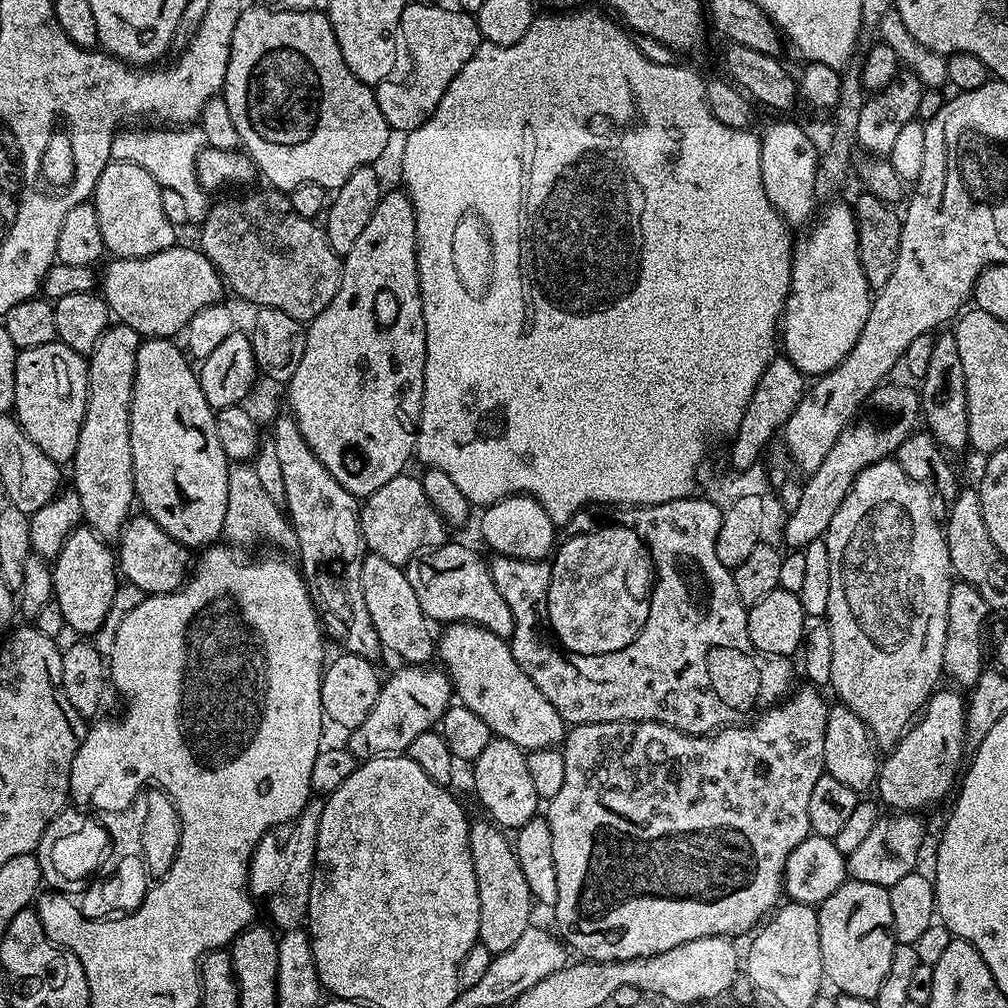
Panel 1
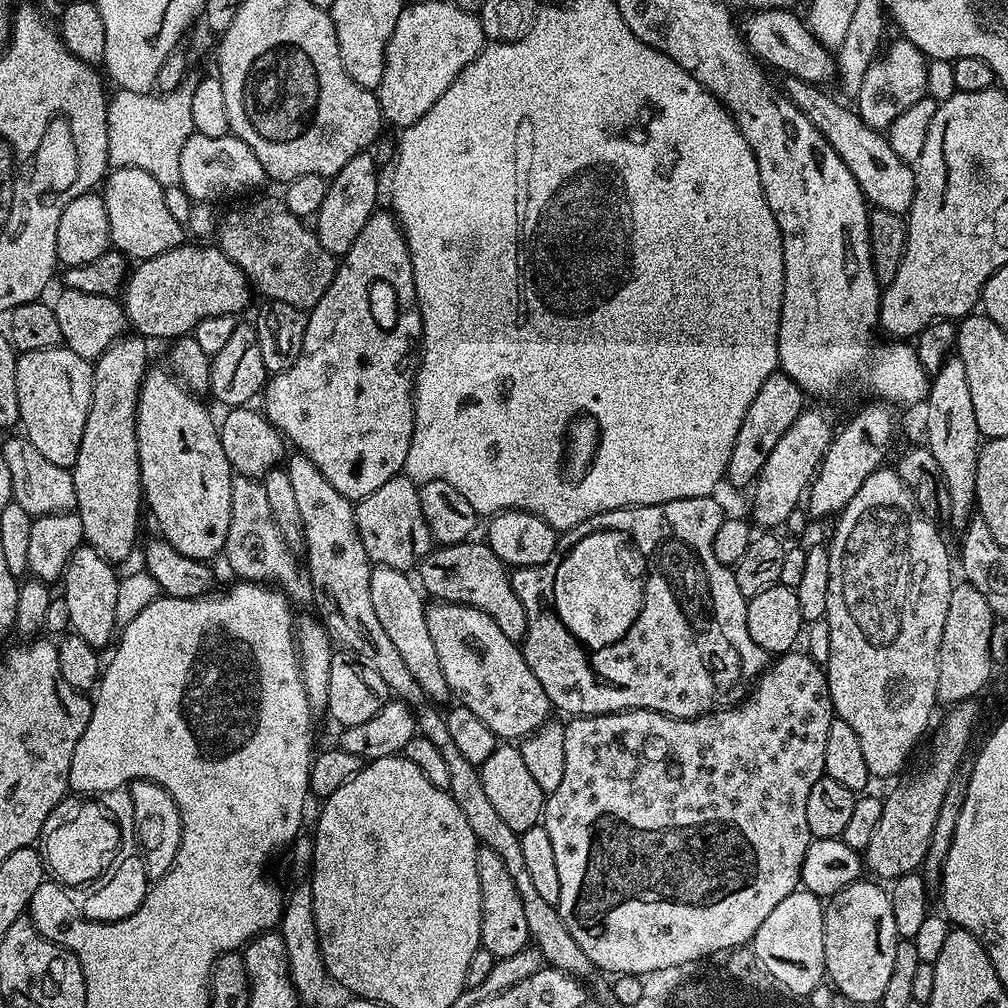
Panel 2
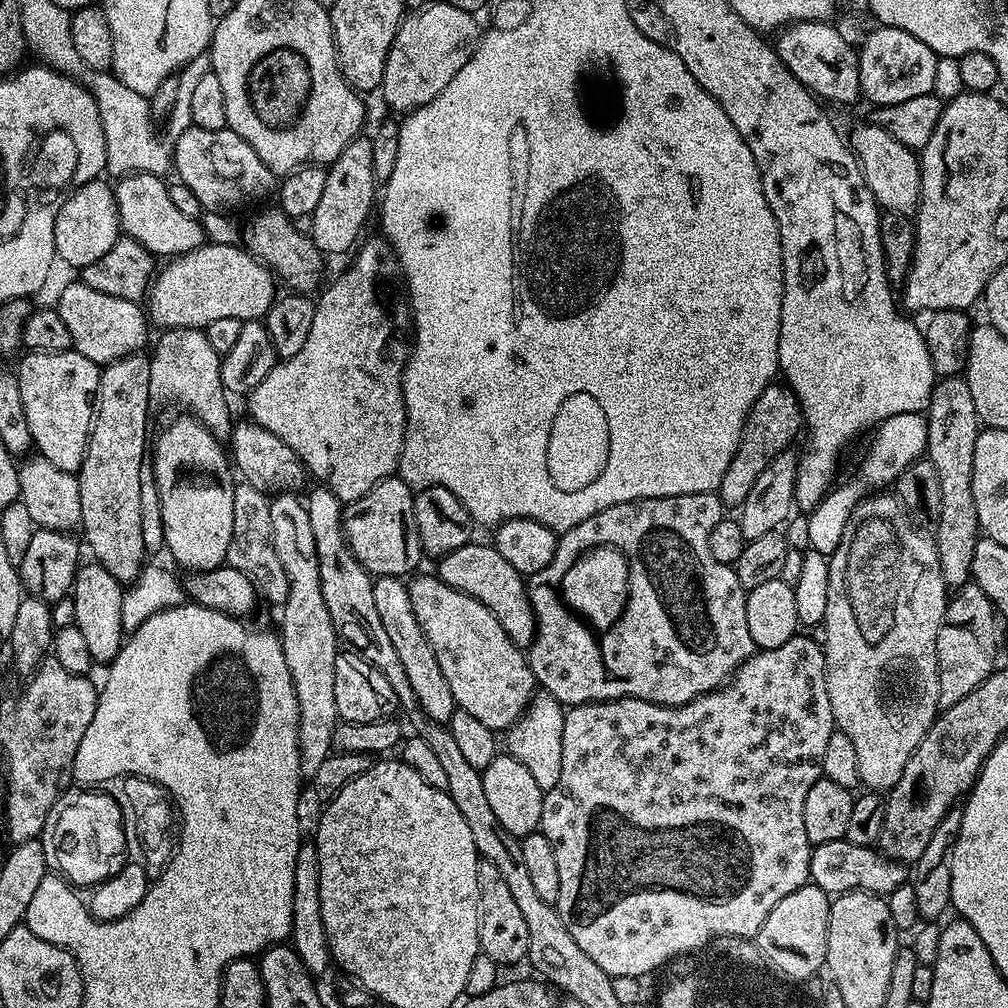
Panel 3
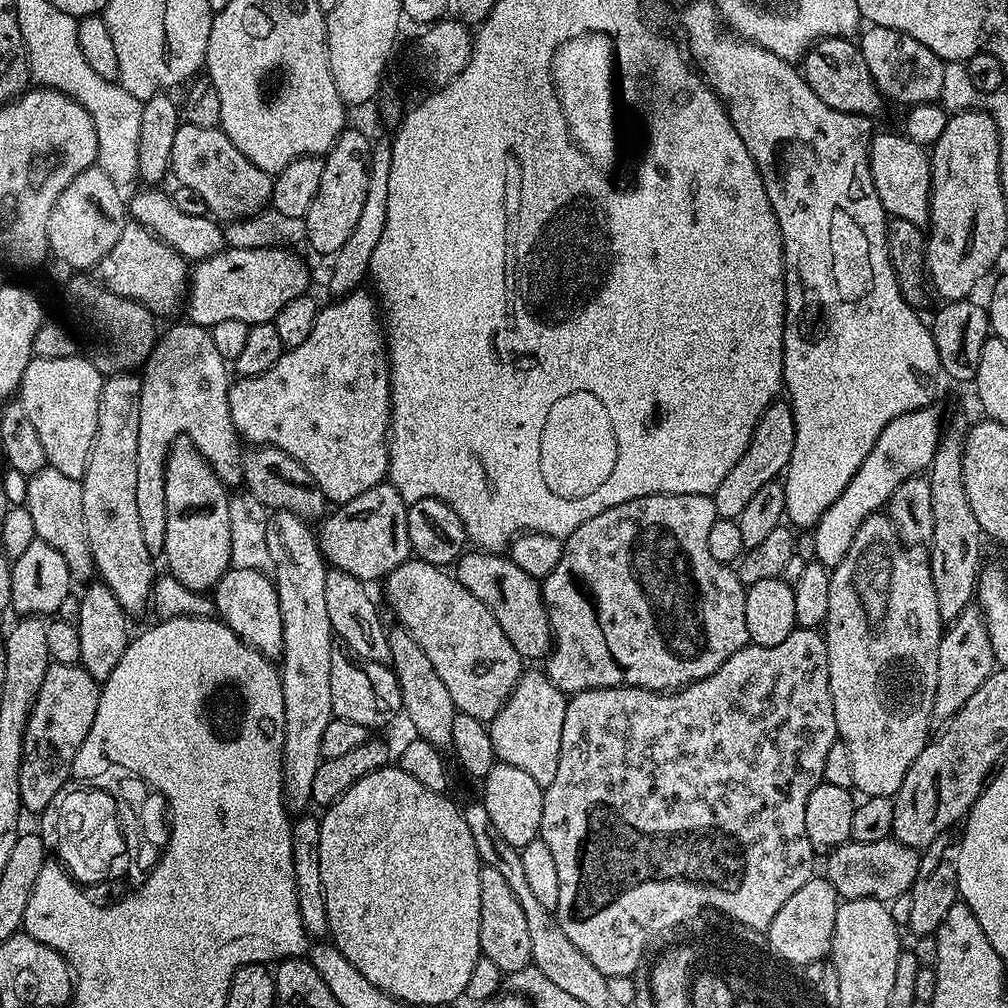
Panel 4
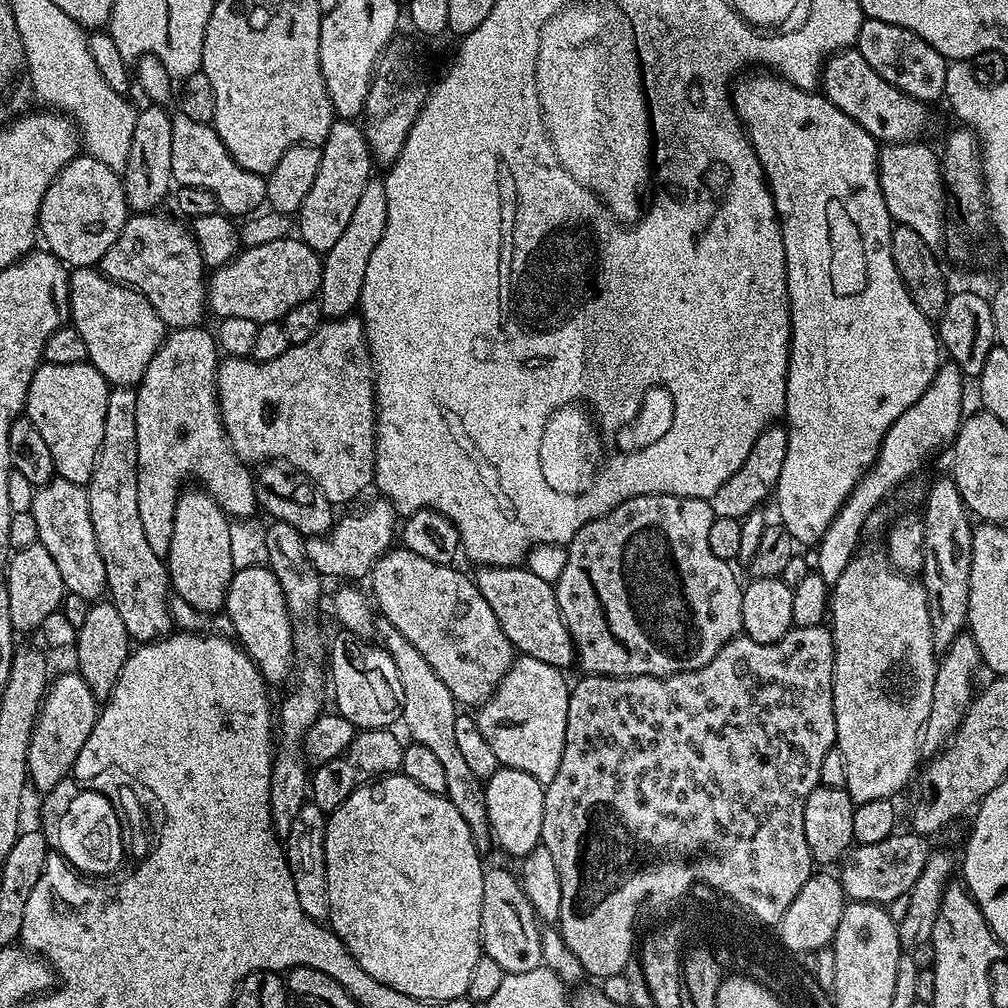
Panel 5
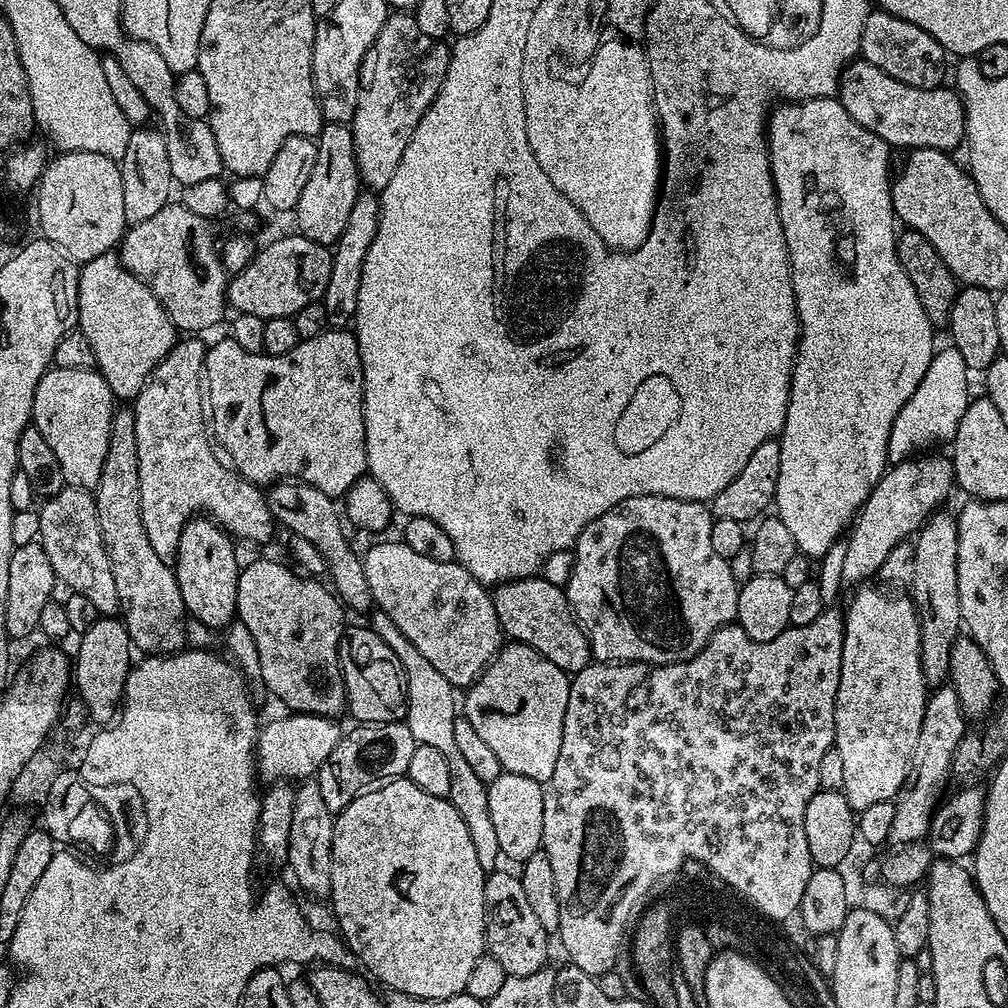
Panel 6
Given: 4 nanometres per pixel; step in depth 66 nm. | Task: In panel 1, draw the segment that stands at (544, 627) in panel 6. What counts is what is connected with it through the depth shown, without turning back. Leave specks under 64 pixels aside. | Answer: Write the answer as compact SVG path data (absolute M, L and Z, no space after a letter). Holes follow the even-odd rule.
M446 542L441 548L425 550L406 565L410 587L418 597L429 621L441 620L447 626L457 622L477 624L489 628L494 634L508 638L514 630L514 614L506 604L506 598L498 592L492 581L492 569L472 548L464 544Z

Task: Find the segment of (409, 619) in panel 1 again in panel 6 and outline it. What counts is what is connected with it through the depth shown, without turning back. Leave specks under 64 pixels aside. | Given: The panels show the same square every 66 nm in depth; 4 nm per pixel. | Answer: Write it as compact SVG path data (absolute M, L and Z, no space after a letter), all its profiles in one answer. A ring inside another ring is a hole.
M392 638L388 640L390 650L400 659L400 667L406 681L406 723L410 726L410 734L414 734L417 744L436 747L446 757L450 766L450 794L448 799L458 810L462 822L466 822L466 831L474 842L474 851L478 857L478 866L482 866L485 874L497 871L502 857L498 846L498 834L494 830L494 822L490 818L490 798L488 785L482 782L470 770L470 766L462 759L458 745L454 742L454 722L458 715L458 696L450 682L414 650L414 646L406 639Z

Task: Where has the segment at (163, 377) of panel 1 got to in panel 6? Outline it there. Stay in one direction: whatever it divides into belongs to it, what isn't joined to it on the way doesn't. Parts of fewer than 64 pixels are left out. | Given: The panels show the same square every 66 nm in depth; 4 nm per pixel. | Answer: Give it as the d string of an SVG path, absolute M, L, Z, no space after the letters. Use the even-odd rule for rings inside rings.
M193 518L182 530L174 571L182 594L184 611L210 630L224 628L237 619L236 599L241 567L236 561L237 545L214 520Z

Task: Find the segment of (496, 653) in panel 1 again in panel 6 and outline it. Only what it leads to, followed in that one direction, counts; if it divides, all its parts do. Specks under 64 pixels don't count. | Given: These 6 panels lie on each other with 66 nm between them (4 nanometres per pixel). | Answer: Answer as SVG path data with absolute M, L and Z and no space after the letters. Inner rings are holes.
M403 539L384 540L381 544L372 544L365 552L362 552L364 561L364 573L366 574L366 586L370 586L370 594L372 595L372 603L378 609L388 615L388 620L397 628L399 635L403 639L408 640L414 646L414 650L418 650L418 654L422 654L422 658L426 658L426 662L430 662L430 666L434 666L434 670L438 670L438 674L442 674L442 678L446 678L446 682L450 682L453 689L466 690L475 680L484 672L489 662L496 657L496 653L502 647L502 629L498 622L498 614L494 610L494 602L492 601L492 592L483 584L479 584L466 569L457 564L455 560L450 562L430 562L430 558L425 558L422 554L417 554L415 550L410 550L410 546L404 544Z

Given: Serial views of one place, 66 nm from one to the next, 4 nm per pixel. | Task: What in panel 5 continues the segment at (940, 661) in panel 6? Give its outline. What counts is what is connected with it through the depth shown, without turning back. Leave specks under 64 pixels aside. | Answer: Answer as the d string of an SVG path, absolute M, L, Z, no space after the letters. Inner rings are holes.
M951 475L940 476L928 488L928 497L924 500L924 565L918 574L926 590L926 602L930 610L930 634L934 640L934 650L943 654L958 638L968 623L968 595L970 594L970 562L972 561L972 530L973 517L964 504L962 494L958 494L958 486Z

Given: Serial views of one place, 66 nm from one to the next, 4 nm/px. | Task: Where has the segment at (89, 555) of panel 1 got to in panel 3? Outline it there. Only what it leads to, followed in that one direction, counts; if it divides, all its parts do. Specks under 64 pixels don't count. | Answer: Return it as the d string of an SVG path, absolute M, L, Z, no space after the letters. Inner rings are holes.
M84 562L77 567L70 593L74 602L75 626L81 631L87 649L97 665L111 665L113 658L120 652L126 639L126 633L122 626L122 598L125 591L125 585L116 580L110 574L110 570L106 570L102 565L95 562Z

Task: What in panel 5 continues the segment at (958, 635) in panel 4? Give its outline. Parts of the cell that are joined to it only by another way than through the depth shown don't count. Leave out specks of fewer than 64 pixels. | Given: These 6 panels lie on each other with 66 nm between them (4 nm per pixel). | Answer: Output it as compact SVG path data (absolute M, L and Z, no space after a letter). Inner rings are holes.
M961 634L950 642L950 646L939 657L934 674L934 694L930 698L930 715L922 729L920 747L925 757L931 758L952 739L962 726L962 718L966 718L966 710L972 705L974 687L972 688L972 672L981 671L980 651L971 634Z

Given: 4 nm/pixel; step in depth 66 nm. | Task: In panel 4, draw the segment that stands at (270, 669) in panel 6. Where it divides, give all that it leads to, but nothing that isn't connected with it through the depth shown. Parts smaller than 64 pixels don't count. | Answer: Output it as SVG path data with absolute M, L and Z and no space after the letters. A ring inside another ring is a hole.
M229 567L214 589L215 615L224 625L240 637L245 644L258 650L263 656L276 658L284 651L282 642L282 614L278 606L276 585L258 569Z

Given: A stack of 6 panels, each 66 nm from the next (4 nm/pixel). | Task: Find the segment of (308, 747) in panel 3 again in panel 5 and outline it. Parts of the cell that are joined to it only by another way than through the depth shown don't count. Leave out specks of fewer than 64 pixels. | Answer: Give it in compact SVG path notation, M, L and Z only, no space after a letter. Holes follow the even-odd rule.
M281 520L269 523L269 525L264 528L266 554L268 555L266 564L278 578L278 584L282 586L284 597L286 598L288 615L295 622L293 629L293 647L297 656L294 664L294 680L296 676L296 685L293 686L292 693L281 704L280 701L278 704L279 736L278 743L274 748L272 773L270 774L270 814L272 815L272 829L276 831L277 836L286 838L290 834L290 825L294 823L294 818L298 818L298 810L302 810L302 806L309 803L310 800L310 764L304 754L304 736L310 730L310 726L314 726L316 719L322 715L323 708L320 707L324 704L324 696L326 700L326 668L325 665L323 668L318 660L320 656L320 638L315 626L316 607L320 604L320 583L322 583L322 577L316 572L310 558L307 557L306 546L304 545L305 537L301 536L298 530L294 530L294 526L290 526Z

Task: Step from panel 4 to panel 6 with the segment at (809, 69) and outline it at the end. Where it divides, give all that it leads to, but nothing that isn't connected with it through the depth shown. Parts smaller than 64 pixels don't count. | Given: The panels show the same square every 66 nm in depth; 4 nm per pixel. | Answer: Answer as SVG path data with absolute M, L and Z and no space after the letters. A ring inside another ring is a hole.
M857 58L844 69L840 76L838 99L841 106L870 134L878 134L893 149L933 148L951 153L965 143L964 104L960 93L948 86L919 88L906 86L878 70L870 61Z

